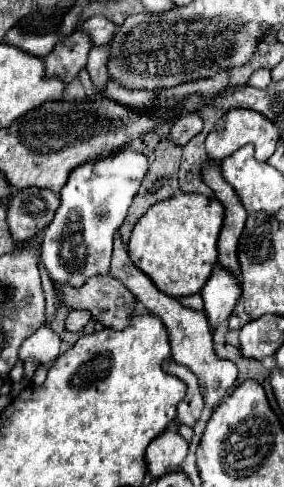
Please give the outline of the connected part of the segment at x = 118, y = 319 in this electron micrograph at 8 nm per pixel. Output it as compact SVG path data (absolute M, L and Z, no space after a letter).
M109 274L93 276L83 288L61 288L59 298L67 308L89 310L95 320L115 330L127 326L135 304L131 292Z

